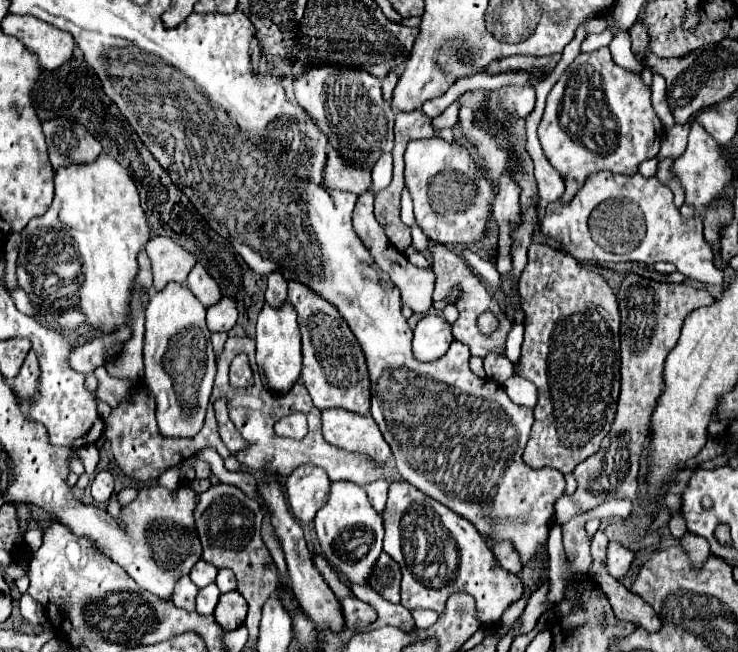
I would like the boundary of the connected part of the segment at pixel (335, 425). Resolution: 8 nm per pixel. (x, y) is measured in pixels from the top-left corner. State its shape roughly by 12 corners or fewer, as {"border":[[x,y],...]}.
{"border":[[325,409],[323,437],[381,463],[391,449],[371,415]]}

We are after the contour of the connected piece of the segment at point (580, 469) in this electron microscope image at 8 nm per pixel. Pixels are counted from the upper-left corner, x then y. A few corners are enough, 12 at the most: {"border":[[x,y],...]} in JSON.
{"border":[[627,273],[621,393],[599,453],[575,467],[561,523],[635,497],[649,415],[683,319],[707,291]]}

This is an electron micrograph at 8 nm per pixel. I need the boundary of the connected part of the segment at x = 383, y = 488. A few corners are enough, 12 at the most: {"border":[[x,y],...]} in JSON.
{"border":[[375,481],[365,487],[377,513],[385,507],[387,481]]}

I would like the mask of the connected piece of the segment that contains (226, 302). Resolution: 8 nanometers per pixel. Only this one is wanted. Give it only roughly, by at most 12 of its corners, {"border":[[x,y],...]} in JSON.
{"border":[[231,297],[207,307],[211,333],[235,325],[237,301]]}

